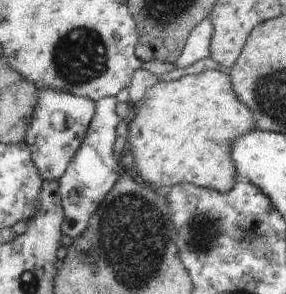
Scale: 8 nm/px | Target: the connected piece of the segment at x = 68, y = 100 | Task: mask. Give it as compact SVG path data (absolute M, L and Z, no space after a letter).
M39 89L38 101L24 142L29 145L32 161L43 180L59 180L79 150L91 119L95 101L51 89Z

